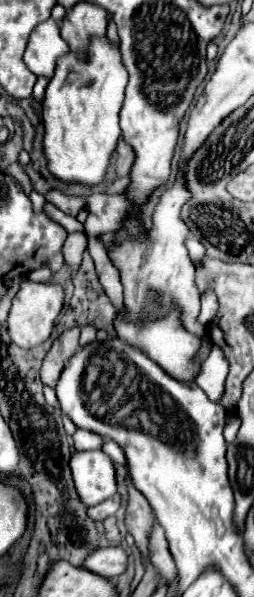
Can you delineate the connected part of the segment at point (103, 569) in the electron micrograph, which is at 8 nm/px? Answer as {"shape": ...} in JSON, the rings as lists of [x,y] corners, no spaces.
{"shape":[[[98,547],[82,565],[100,577],[112,579],[126,571],[126,551],[122,551],[122,547]]]}

